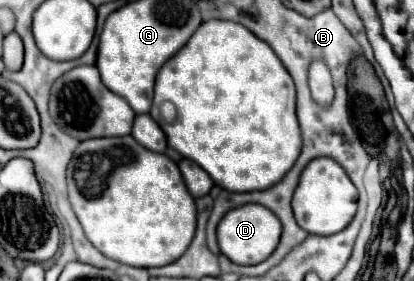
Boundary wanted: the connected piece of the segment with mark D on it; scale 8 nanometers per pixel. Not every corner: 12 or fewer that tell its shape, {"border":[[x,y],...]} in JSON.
{"border":[[261,204],[229,210],[217,226],[235,264],[267,260],[279,218]]}

